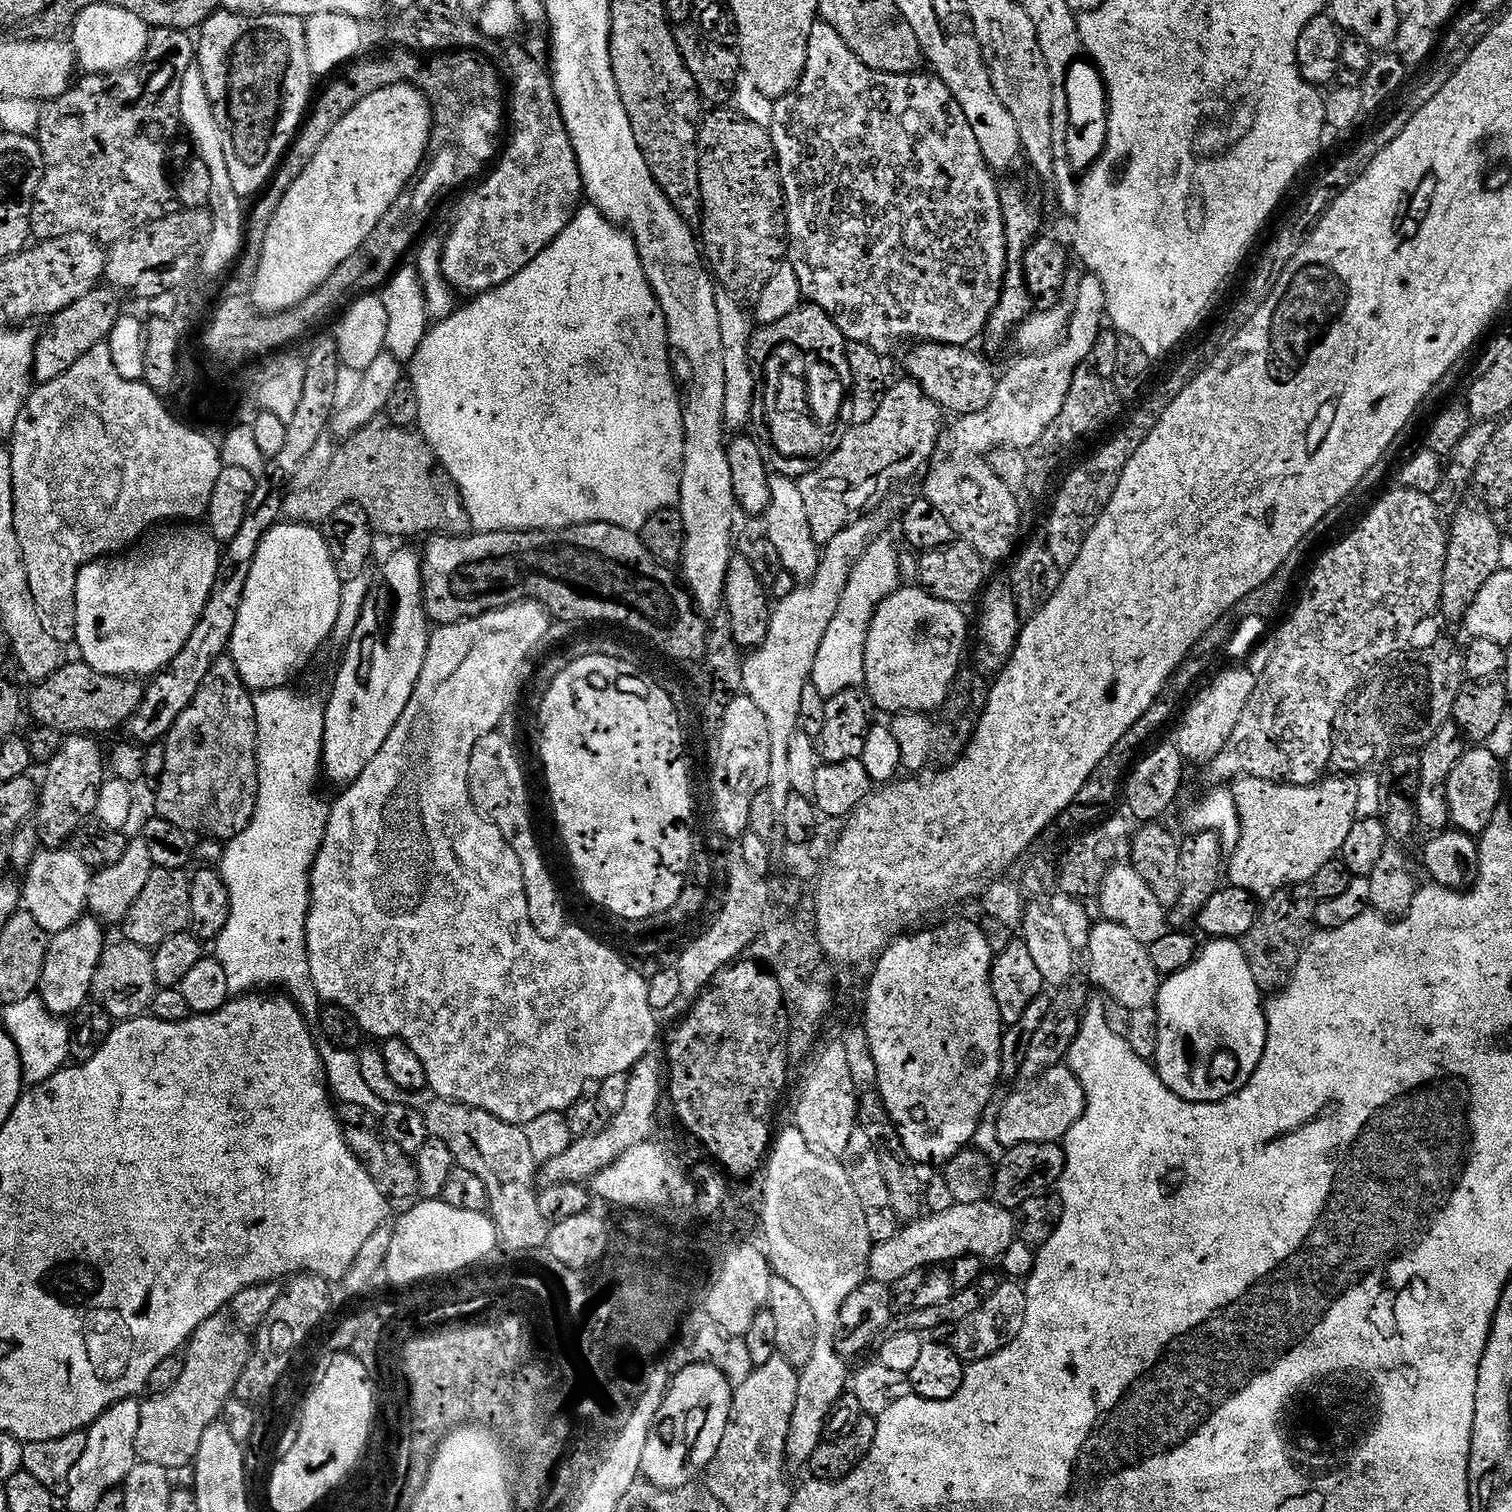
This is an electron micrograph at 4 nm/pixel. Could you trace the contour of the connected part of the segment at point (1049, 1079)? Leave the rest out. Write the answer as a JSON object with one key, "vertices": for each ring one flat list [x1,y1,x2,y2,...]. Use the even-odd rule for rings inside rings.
{"vertices":[[1052,1068,1029,1088,1032,1088,1029,1092,1014,1093,1000,1108,1000,1117,996,1120,996,1140,1001,1144,1001,1149,1007,1150,1019,1144,1054,1144,1063,1141,1074,1122,1082,1118,1086,1098,1071,1068]]}

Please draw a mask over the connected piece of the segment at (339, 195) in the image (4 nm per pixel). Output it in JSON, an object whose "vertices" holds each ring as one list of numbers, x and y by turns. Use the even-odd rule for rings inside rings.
{"vertices":[[410,84,386,86,385,89,376,90,374,94,370,94,370,98,362,98,362,102,358,102,358,106,354,106,354,110,350,110,350,114,346,114,346,118,342,118,342,122,338,122,338,126,334,126,334,130,330,130,330,134,322,142,322,146,318,146,318,154,314,154,314,158,301,167,304,168,301,172,299,169,295,173,293,185,282,199,277,213,274,214,266,233,261,262,254,271,256,281,252,284,252,292,250,291,250,299,256,308,262,313,273,314,288,312,298,307,304,299,315,294,315,291,326,282,326,278,330,278,334,274,334,270,340,265,347,264,349,259,357,255,368,243,370,234,374,234,374,226,378,226,382,214,386,214,386,210,390,210,390,206,394,206,394,202,398,202,398,198,403,196,409,185,417,179,418,173,423,169,426,157,429,155,428,143,430,141,432,141,432,106,428,103,428,97,415,86]]}

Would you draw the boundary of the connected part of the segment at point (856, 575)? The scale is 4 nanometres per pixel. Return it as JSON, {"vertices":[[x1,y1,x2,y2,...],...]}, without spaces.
{"vertices":[[884,539,873,540,858,558,838,602,834,620,826,630,826,638,822,638,822,646,818,646,818,658,814,658,810,684,823,698,842,694,842,690,859,689,864,684,864,650,870,622,878,605,902,584,900,558,896,554,895,546]]}

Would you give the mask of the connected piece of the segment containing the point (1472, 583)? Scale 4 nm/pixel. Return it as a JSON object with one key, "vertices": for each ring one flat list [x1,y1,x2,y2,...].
{"vertices":[[1464,506,1455,516,1451,517,1450,527,1447,529,1448,549,1446,550,1446,566,1442,574,1442,594,1439,607,1439,611,1444,612,1444,616,1448,620,1463,621,1478,590,1482,590,1482,586,1486,586,1486,582,1490,582,1492,575,1500,571,1499,548,1502,533,1500,534,1499,526,1487,516,1489,513,1484,512]]}

